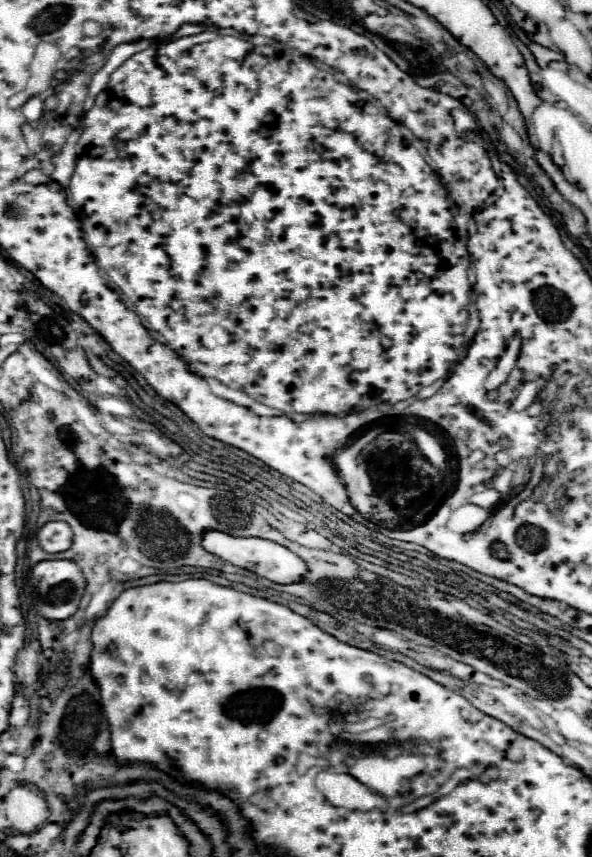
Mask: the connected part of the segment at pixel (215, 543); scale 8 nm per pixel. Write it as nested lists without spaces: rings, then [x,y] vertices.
[[[209,530],[203,536],[203,548],[233,566],[251,570],[257,576],[267,578],[277,584],[295,584],[295,582],[301,582],[307,574],[307,564],[297,554],[293,554],[289,548],[285,548],[281,544],[275,544],[275,542],[263,540],[263,538],[235,538],[235,536],[223,534],[223,532]]]

